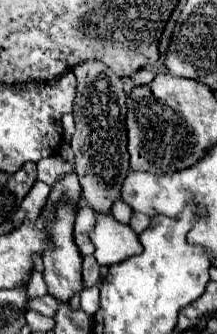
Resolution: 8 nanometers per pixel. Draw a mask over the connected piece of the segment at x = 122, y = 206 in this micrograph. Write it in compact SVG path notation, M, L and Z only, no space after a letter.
M119 196L111 207L111 213L117 221L123 224L129 224L133 210L128 204L125 204Z

